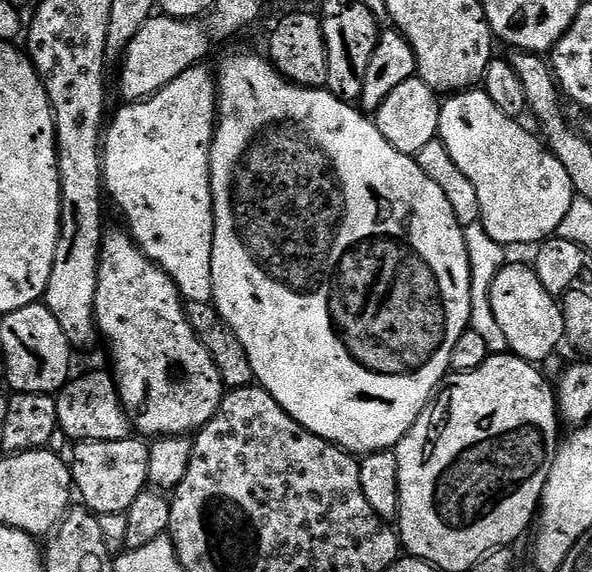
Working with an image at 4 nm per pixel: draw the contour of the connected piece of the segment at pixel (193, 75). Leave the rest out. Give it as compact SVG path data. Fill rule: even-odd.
M198 66L179 74L175 82L167 82L163 90L159 90L148 100L138 100L133 103L125 102L120 105L117 117L110 119L107 131L103 136L103 184L113 195L115 203L121 207L123 215L129 219L128 231L143 251L148 260L159 265L171 279L177 283L177 289L189 304L207 304L212 301L213 287L211 286L211 254L213 253L213 191L211 190L211 146L213 134L217 130L217 81L214 73L208 72L205 66Z

